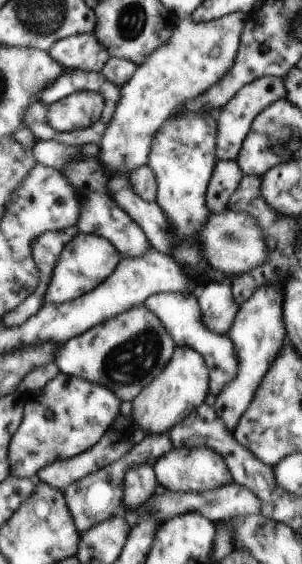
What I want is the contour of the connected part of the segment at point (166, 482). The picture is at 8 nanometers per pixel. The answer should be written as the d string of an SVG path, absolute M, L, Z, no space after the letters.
M181 447L177 450L171 450L165 456L161 456L152 467L159 487L172 491L210 491L234 482L234 476L230 472L225 458L210 448Z

